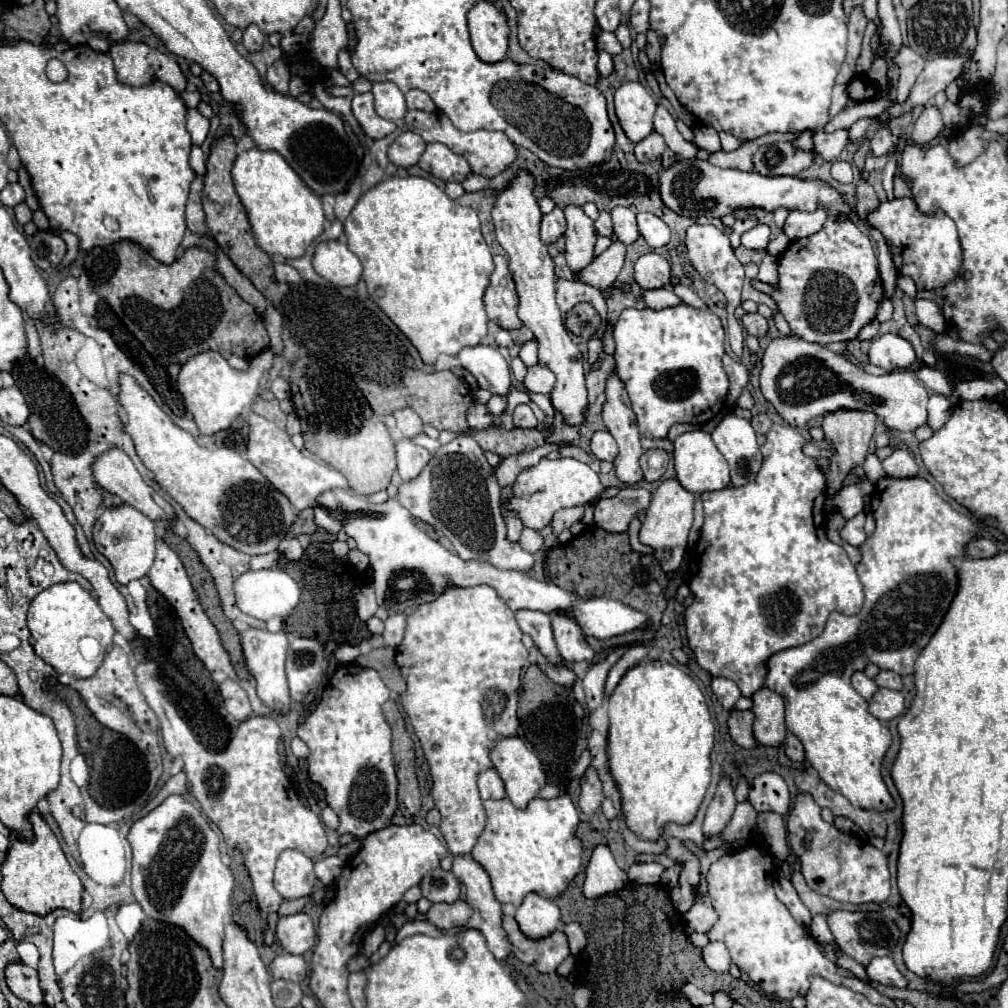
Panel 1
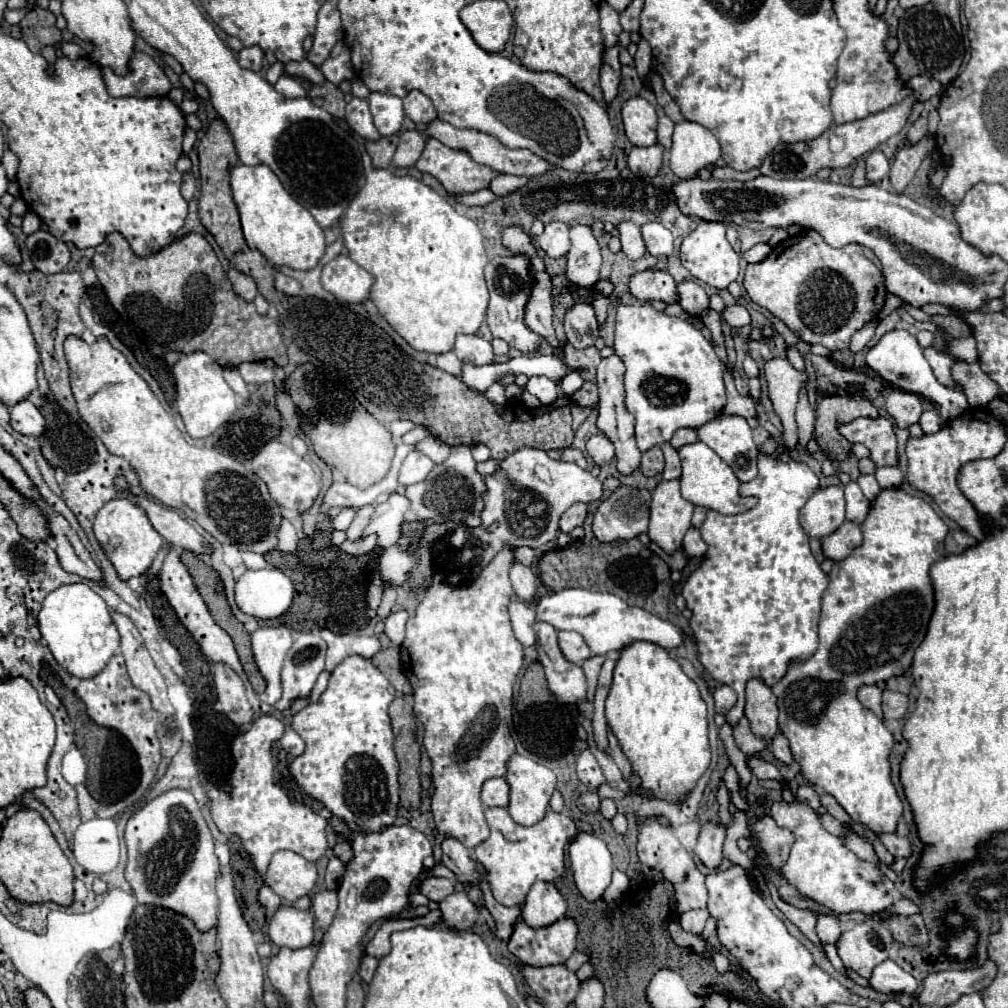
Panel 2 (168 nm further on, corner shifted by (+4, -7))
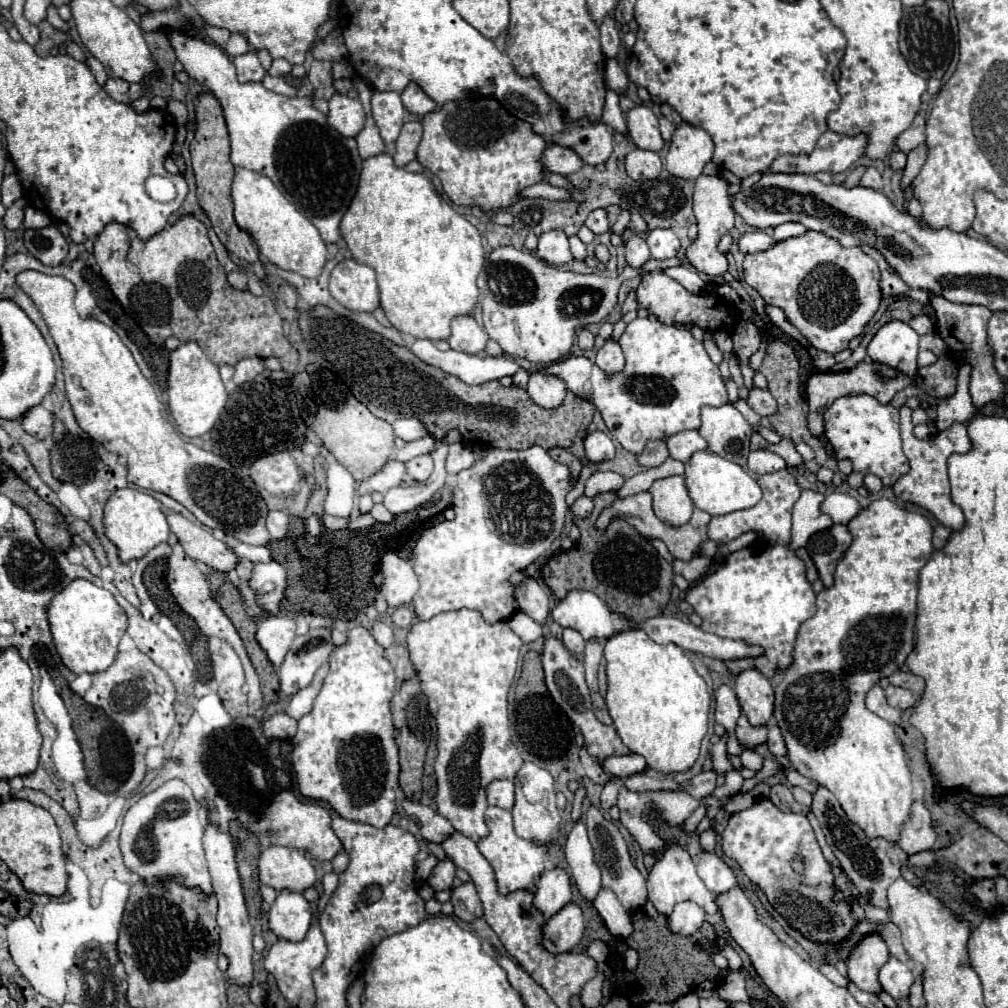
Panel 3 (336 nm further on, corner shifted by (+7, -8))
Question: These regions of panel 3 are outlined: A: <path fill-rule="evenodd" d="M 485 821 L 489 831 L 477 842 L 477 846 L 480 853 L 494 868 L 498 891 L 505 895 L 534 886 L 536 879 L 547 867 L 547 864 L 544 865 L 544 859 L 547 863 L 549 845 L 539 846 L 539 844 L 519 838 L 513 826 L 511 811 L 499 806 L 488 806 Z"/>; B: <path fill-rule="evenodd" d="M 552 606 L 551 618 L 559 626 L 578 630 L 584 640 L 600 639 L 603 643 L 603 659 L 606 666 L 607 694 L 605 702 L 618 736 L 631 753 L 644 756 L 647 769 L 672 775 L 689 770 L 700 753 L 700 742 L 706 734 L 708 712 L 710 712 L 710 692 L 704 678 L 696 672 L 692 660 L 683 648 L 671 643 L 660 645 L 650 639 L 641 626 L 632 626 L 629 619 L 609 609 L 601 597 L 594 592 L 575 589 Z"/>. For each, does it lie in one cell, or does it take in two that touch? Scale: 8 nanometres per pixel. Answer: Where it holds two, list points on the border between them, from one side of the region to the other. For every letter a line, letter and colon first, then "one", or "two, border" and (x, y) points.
A: one
B: two, border (631, 625), (609, 635), (603, 640)

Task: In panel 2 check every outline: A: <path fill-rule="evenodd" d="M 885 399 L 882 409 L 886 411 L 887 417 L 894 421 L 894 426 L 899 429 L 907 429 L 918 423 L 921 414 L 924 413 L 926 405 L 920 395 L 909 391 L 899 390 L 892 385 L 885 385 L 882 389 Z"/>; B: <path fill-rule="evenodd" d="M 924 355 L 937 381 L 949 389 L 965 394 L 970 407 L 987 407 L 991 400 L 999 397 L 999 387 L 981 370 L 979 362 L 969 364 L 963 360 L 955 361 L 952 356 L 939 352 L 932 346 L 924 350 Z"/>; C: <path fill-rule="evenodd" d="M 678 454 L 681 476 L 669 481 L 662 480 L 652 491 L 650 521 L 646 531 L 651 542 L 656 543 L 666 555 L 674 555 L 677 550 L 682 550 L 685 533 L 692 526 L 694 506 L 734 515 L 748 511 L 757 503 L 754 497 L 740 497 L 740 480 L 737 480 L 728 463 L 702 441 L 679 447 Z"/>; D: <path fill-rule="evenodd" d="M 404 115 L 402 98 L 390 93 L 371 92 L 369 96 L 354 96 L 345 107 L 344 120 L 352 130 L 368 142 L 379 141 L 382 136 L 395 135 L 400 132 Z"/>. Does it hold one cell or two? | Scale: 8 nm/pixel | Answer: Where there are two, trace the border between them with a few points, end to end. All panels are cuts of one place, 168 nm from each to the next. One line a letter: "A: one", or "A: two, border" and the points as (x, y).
A: one
B: two, border (955, 361), (951, 365), (952, 378), (961, 387), (962, 391)
C: two, border (678, 479), (680, 494), (694, 505)
D: two, border (366, 97), (372, 123), (381, 136)

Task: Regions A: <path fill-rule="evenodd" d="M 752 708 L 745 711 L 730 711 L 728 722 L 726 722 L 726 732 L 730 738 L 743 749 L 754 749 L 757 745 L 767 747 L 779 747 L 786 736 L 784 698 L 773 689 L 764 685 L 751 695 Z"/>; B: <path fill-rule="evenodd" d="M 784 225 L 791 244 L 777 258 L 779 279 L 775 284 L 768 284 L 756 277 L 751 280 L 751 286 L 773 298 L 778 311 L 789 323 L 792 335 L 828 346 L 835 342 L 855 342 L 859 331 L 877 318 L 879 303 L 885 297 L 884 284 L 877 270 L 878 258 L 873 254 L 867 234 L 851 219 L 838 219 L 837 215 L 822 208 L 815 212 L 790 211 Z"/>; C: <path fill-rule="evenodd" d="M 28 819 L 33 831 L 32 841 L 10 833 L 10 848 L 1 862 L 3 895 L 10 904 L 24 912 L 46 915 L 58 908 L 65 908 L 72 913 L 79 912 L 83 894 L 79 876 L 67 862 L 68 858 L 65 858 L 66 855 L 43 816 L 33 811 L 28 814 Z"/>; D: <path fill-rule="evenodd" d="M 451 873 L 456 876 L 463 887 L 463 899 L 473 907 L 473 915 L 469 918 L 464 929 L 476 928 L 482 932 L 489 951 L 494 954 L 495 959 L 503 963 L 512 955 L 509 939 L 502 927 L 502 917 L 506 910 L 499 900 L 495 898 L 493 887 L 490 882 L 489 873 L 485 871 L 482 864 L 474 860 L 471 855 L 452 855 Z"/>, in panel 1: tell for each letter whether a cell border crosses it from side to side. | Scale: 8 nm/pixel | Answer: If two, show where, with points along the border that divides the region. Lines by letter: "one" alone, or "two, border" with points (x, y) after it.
A: two, border (750, 708), (754, 716), (751, 729), (758, 744)
B: two, border (828, 213), (817, 231), (790, 240)
C: one
D: one

